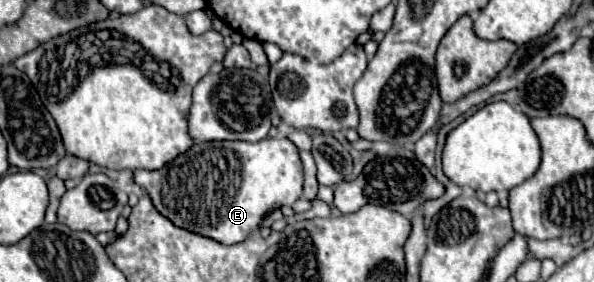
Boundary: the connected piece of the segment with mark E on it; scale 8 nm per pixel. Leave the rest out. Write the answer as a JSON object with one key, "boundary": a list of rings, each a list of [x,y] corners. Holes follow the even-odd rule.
{"boundary":[[[265,137],[257,143],[233,141],[233,149],[227,143],[201,141],[163,169],[135,171],[133,175],[135,183],[151,197],[153,207],[173,225],[223,245],[245,241],[259,229],[265,215],[283,205],[293,205],[303,193],[303,165],[297,147],[287,137]],[[231,155],[233,165],[227,159]],[[163,183],[169,183],[165,197]]]}

